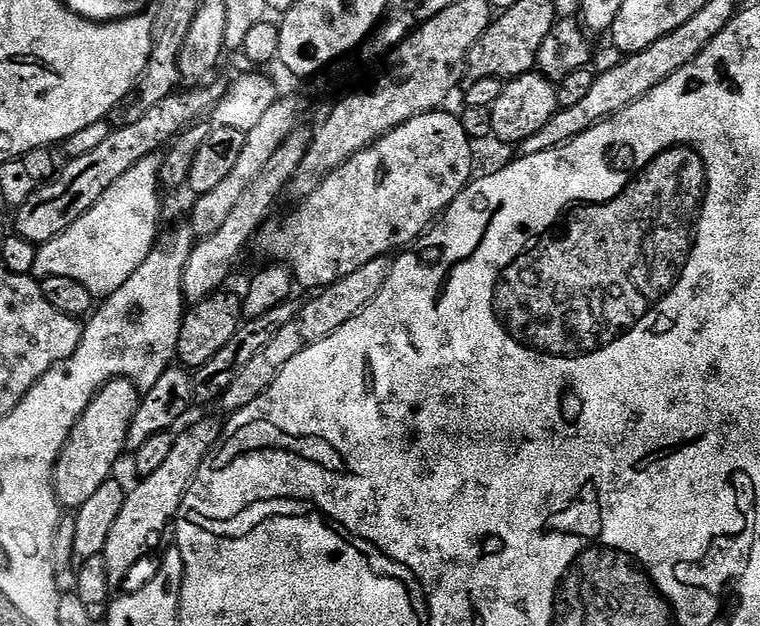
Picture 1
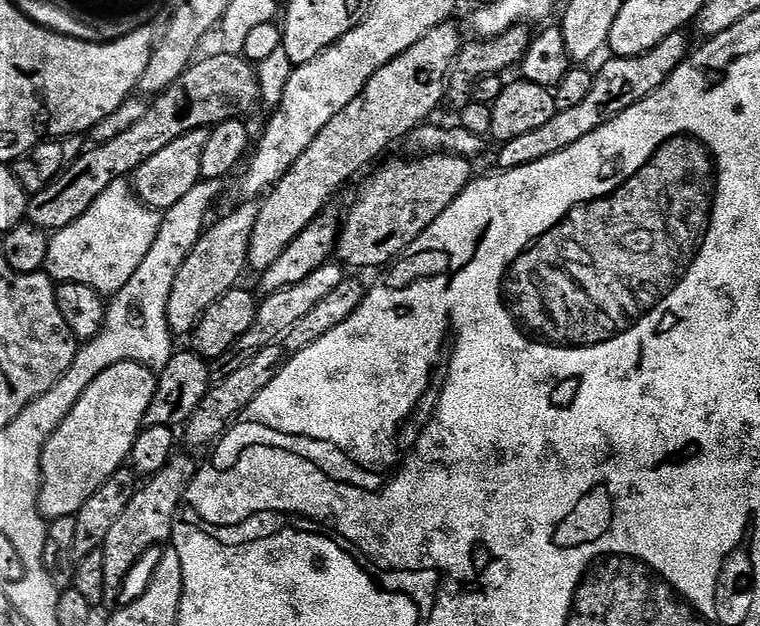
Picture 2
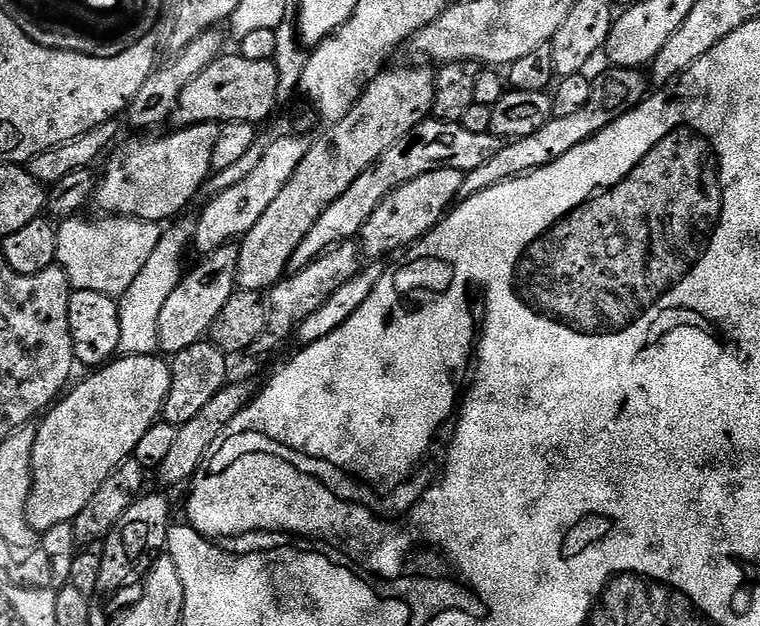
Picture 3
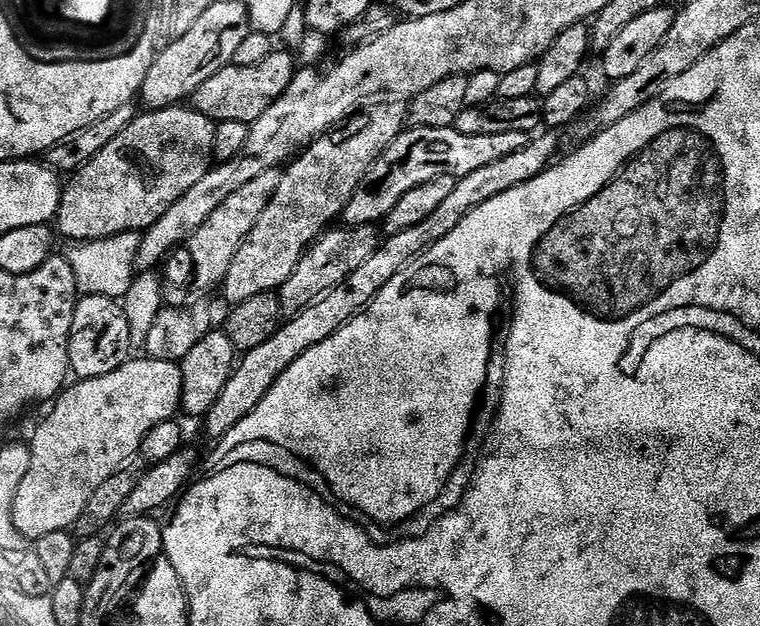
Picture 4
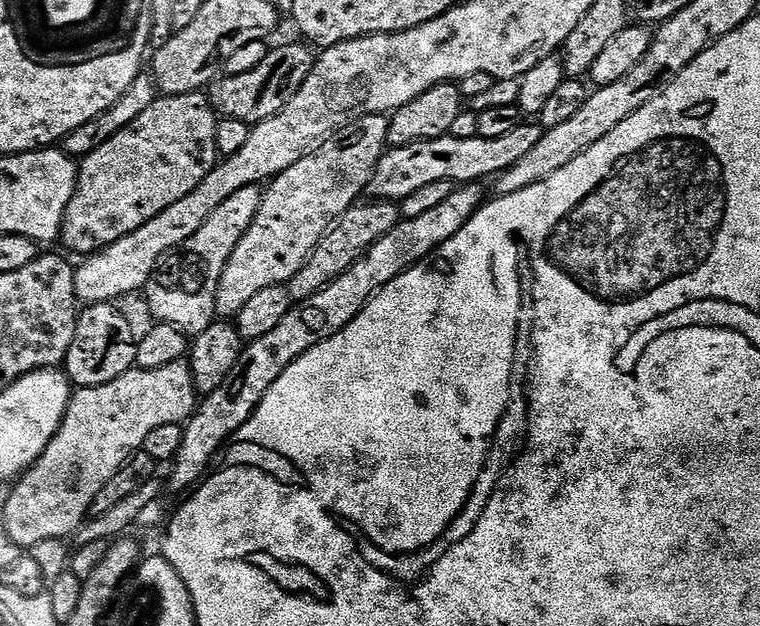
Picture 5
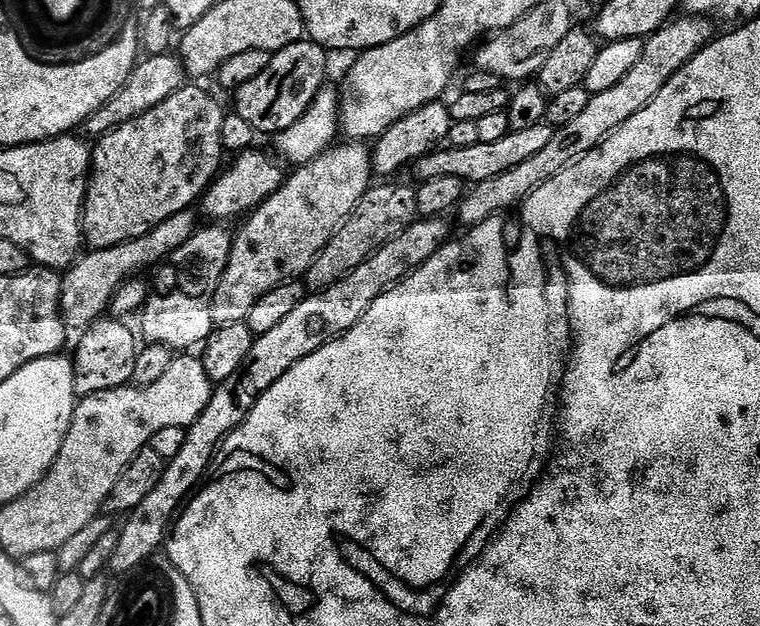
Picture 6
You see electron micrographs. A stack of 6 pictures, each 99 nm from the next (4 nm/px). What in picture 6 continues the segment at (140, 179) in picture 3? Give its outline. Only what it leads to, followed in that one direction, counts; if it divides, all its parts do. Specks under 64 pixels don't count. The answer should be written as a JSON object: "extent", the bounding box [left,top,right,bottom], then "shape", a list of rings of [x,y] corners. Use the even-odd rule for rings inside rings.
{"extent":[83,86,226,250],"shape":[[[185,86],[179,88],[174,94],[170,94],[170,98],[166,98],[166,102],[154,106],[154,110],[146,110],[146,114],[142,114],[138,118],[118,126],[113,132],[107,132],[106,135],[99,137],[95,141],[92,153],[92,170],[88,181],[88,197],[84,199],[83,243],[92,250],[106,250],[110,246],[118,246],[122,242],[130,242],[134,238],[142,238],[146,234],[150,234],[150,230],[154,230],[154,226],[166,222],[166,218],[174,218],[174,214],[189,211],[193,207],[192,203],[195,200],[197,203],[203,197],[212,181],[216,179],[221,171],[222,163],[220,164],[220,159],[225,159],[226,156],[222,146],[222,122],[225,115],[225,109],[220,109],[219,102],[210,93],[203,92],[200,88]]]}

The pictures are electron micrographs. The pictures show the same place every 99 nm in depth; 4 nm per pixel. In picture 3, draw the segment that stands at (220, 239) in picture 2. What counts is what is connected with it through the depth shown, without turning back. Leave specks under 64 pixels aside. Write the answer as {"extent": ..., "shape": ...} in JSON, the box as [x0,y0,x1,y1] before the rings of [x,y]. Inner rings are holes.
{"extent":[158,243,239,354],"shape":[[[235,243],[222,246],[218,250],[207,253],[192,268],[181,275],[178,286],[170,298],[166,298],[166,306],[162,306],[162,314],[158,314],[159,351],[164,354],[175,354],[186,350],[186,346],[201,343],[211,333],[214,318],[222,314],[222,306],[230,302],[233,292],[237,291],[236,271],[238,270],[239,247]]]}

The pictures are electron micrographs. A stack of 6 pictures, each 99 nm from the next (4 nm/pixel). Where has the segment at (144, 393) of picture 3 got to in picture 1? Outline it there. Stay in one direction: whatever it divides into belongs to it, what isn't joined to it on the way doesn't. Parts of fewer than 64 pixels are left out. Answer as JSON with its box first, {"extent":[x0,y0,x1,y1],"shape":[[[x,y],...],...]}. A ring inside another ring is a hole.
{"extent":[52,380,141,510],"shape":[[[112,380],[97,392],[96,397],[86,406],[80,421],[74,426],[70,438],[56,463],[52,485],[56,498],[65,509],[75,510],[98,491],[102,482],[113,479],[116,463],[126,452],[130,422],[140,404],[141,393],[130,380]]]}

